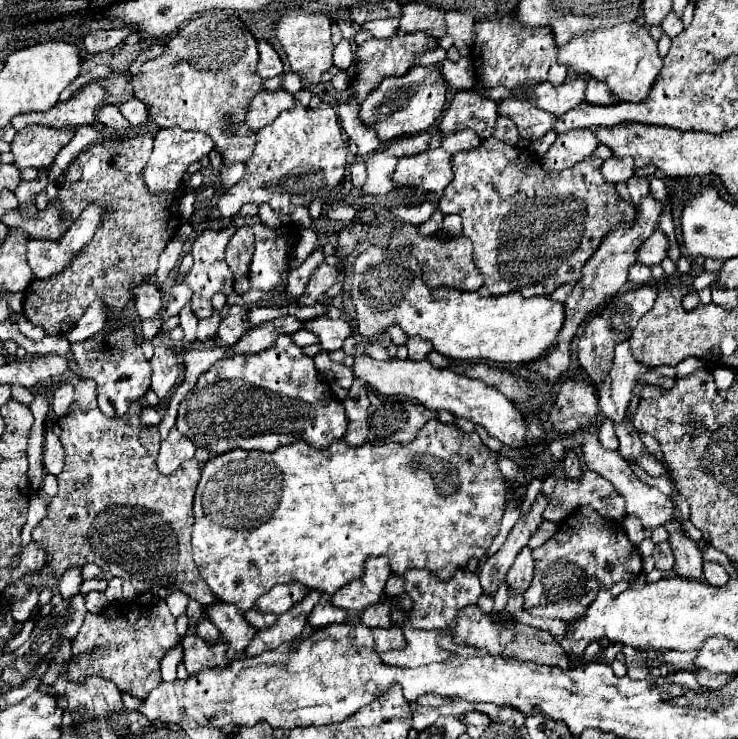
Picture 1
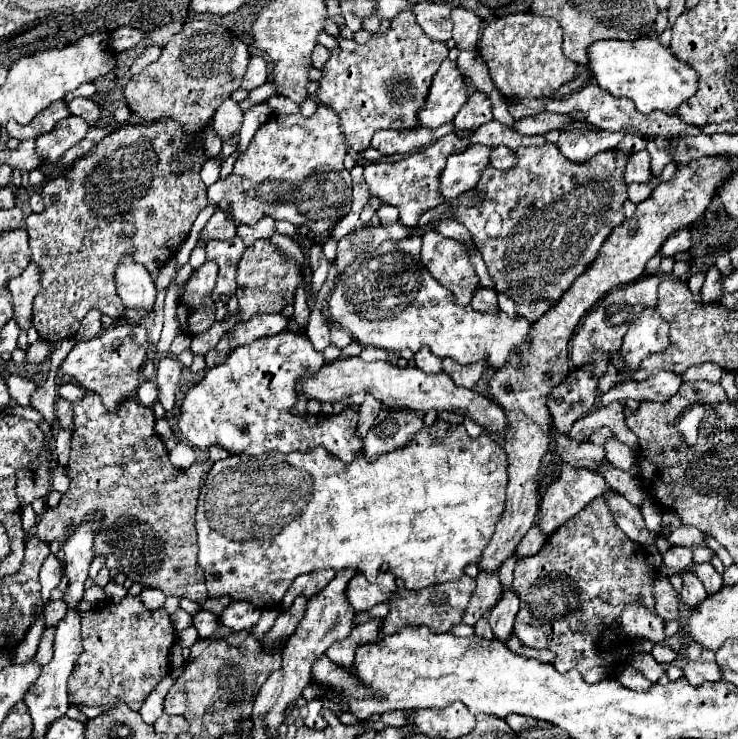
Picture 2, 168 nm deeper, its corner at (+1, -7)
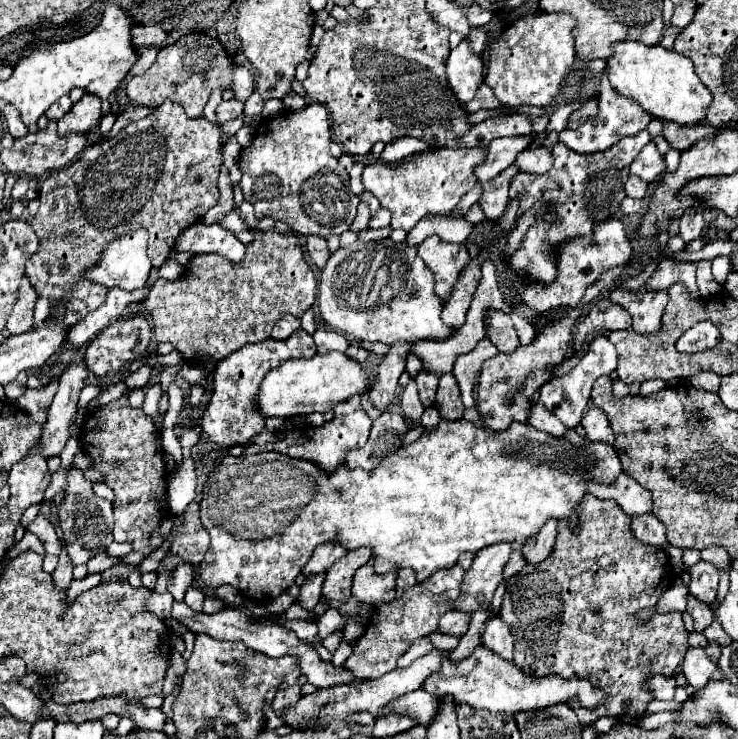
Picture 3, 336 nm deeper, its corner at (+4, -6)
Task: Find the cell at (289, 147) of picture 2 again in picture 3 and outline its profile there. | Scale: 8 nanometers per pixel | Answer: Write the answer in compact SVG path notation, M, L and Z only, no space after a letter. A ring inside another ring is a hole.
M308 103L300 111L282 111L278 117L272 117L270 121L258 127L256 137L248 147L240 151L240 159L238 159L242 171L240 187L244 191L244 199L252 203L258 219L272 217L272 219L286 221L292 227L292 231L300 235L330 237L350 229L360 199L350 191L348 171L330 153L330 135L332 135L330 113L324 105L318 103Z

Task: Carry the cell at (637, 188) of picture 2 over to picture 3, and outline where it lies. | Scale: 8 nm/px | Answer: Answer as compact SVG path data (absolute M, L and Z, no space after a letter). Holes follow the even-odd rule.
M630 175L628 181L626 181L626 195L632 197L632 199L642 199L646 195L646 189L648 189L648 183L644 183L642 179Z

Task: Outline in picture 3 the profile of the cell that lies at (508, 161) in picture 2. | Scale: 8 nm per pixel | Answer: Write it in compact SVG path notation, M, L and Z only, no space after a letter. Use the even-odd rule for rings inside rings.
M524 149L518 153L514 165L526 173L546 173L552 167L552 157L548 149Z

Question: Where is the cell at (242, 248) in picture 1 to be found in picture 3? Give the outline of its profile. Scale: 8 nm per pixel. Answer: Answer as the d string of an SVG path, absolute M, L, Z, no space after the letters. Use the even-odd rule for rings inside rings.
M256 231L254 241L246 247L246 255L238 265L230 265L226 257L218 254L196 255L182 273L182 277L178 277L176 281L158 279L150 295L142 303L138 303L138 309L144 309L144 313L150 315L154 325L154 339L158 343L168 341L184 353L188 363L200 363L200 359L206 357L214 357L214 361L220 361L246 343L258 343L268 339L276 319L286 313L302 317L304 311L312 307L314 295L316 279L304 259L300 237L294 231Z

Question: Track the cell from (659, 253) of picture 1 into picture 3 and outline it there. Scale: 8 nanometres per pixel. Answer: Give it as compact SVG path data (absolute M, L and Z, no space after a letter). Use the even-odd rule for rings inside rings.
M694 207L688 209L682 217L680 217L680 237L684 239L684 243L690 243L694 239L698 239L702 235L702 227L704 227L704 219L702 219L702 207Z

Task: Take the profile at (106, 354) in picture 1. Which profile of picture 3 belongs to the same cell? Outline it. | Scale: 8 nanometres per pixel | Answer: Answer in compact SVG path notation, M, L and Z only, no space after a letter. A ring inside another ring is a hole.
M144 315L118 319L112 325L108 325L106 329L102 329L88 343L86 353L84 353L84 365L98 379L102 379L106 375L112 375L112 373L120 373L124 369L124 365L132 363L134 359L138 359L146 353L146 349L150 345L150 337L152 337L152 329L150 329L150 323L144 319Z

